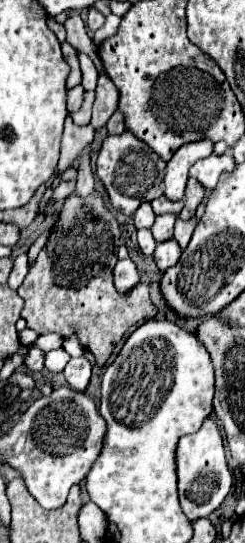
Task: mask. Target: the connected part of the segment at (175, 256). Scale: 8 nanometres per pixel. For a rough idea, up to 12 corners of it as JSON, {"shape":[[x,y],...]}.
{"shape":[[175,239],[157,243],[153,257],[161,271],[177,265],[181,249]]}

